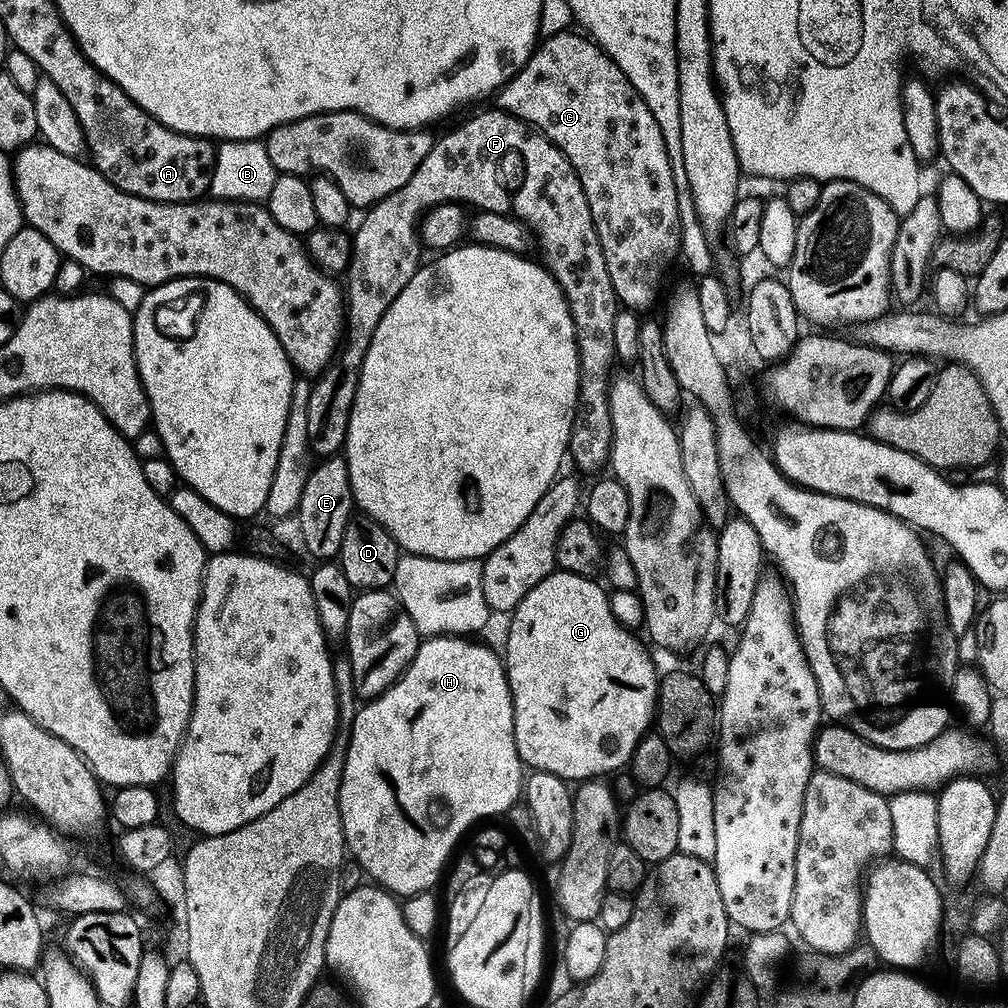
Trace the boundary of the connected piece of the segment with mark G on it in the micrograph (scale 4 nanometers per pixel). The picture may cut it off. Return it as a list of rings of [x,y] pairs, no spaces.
[[[553,570],[510,614],[512,620],[508,624],[508,641],[504,644],[502,659],[504,671],[508,674],[508,688],[512,692],[512,713],[514,714],[514,738],[516,749],[521,761],[529,769],[537,772],[549,772],[555,776],[561,776],[569,782],[583,782],[593,778],[607,777],[607,772],[619,773],[629,763],[638,746],[639,740],[653,727],[654,717],[657,715],[657,685],[658,673],[648,657],[648,652],[635,640],[633,633],[623,628],[614,618],[614,612],[610,610],[608,601],[609,593],[603,583],[595,584],[597,581],[590,576],[579,576],[569,572]]]

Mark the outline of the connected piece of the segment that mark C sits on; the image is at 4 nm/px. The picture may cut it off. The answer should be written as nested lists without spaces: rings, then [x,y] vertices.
[[[560,32],[545,44],[543,41],[528,63],[499,89],[498,108],[541,132],[551,144],[562,150],[570,166],[574,166],[590,206],[594,230],[598,230],[598,242],[604,251],[606,270],[610,270],[616,299],[625,309],[644,314],[647,308],[655,306],[660,296],[660,279],[671,266],[672,255],[676,256],[681,247],[678,195],[671,174],[671,162],[666,142],[662,142],[662,130],[658,122],[654,122],[650,106],[646,106],[615,62],[591,39],[580,36]]]

